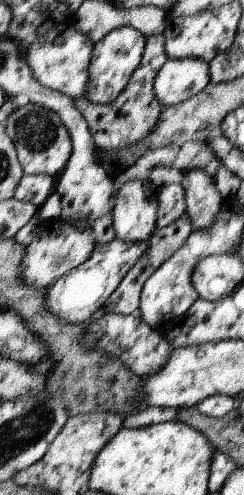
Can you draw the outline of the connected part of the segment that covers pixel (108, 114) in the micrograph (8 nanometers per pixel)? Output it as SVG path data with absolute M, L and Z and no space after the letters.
M155 34L146 39L145 50L139 66L131 74L125 90L113 102L102 105L92 103L87 97L73 99L73 106L87 121L97 150L123 150L125 146L133 146L133 144L141 142L149 132L153 132L163 108L155 98L153 84L155 76L167 61L163 35Z

